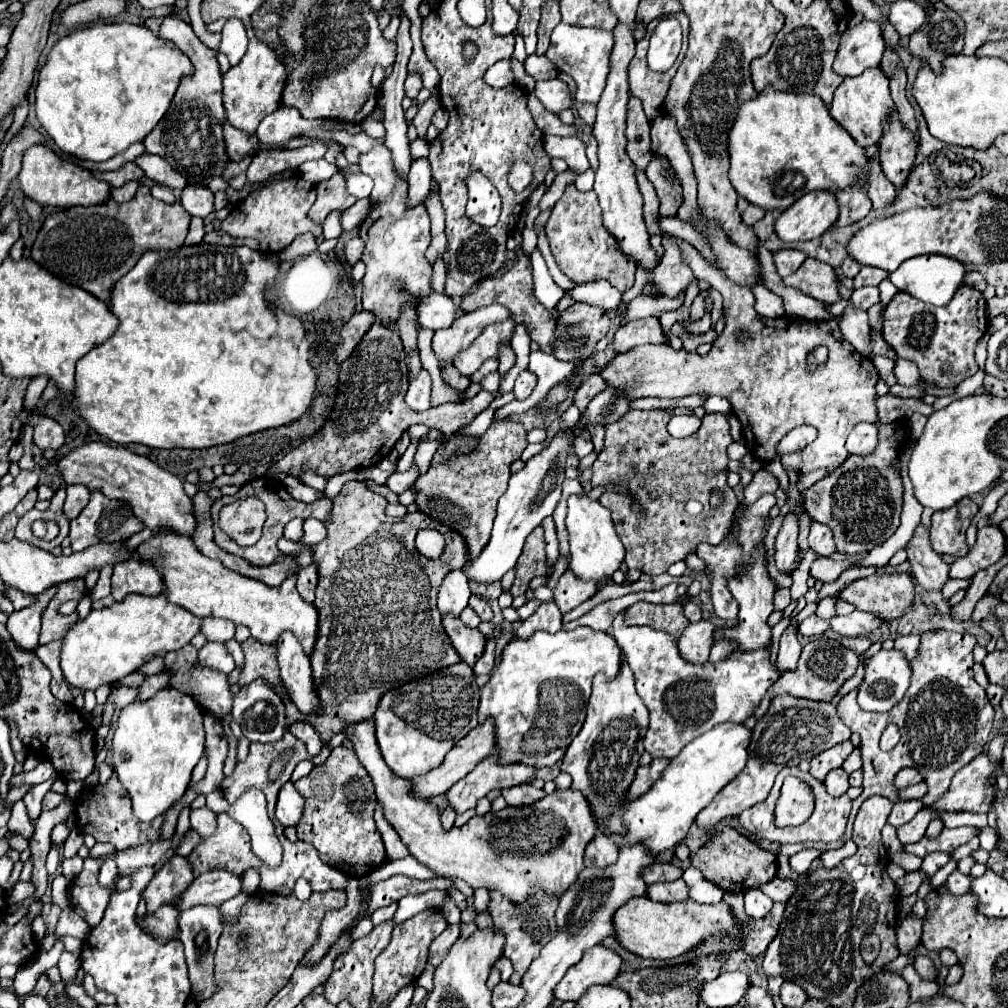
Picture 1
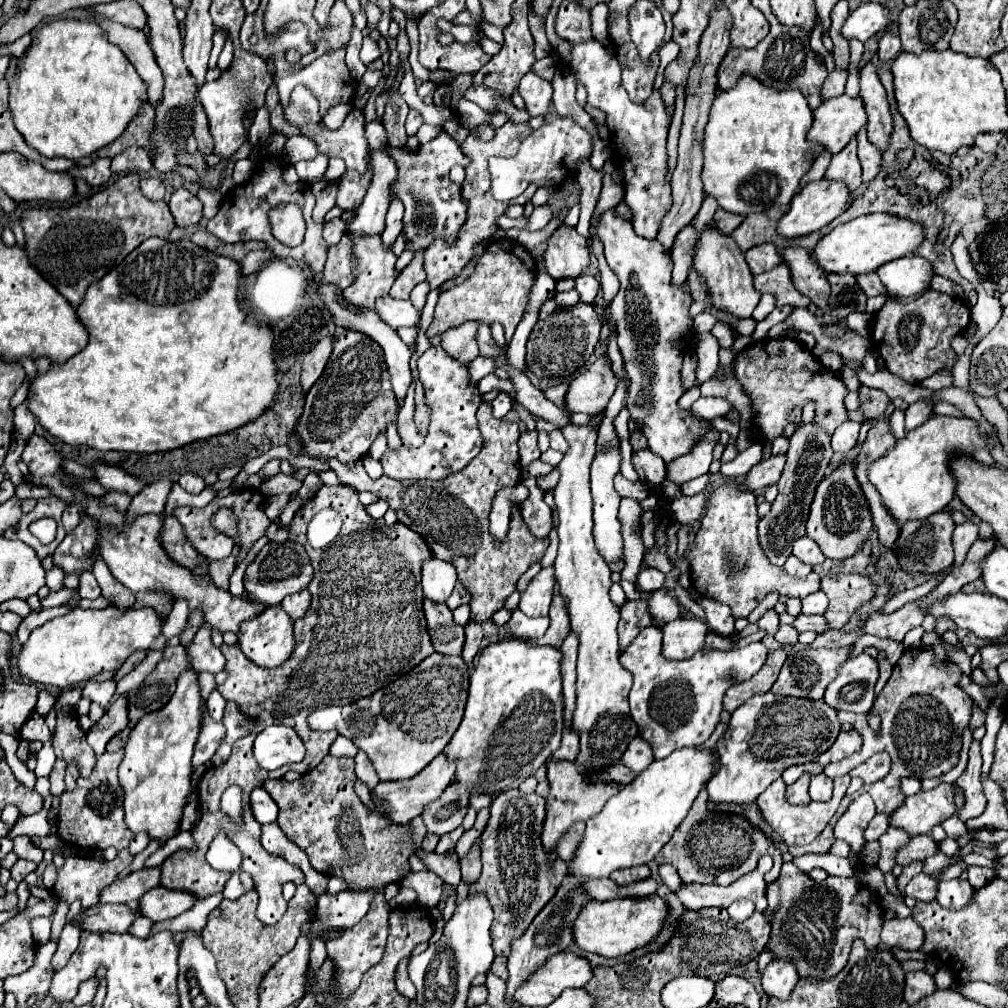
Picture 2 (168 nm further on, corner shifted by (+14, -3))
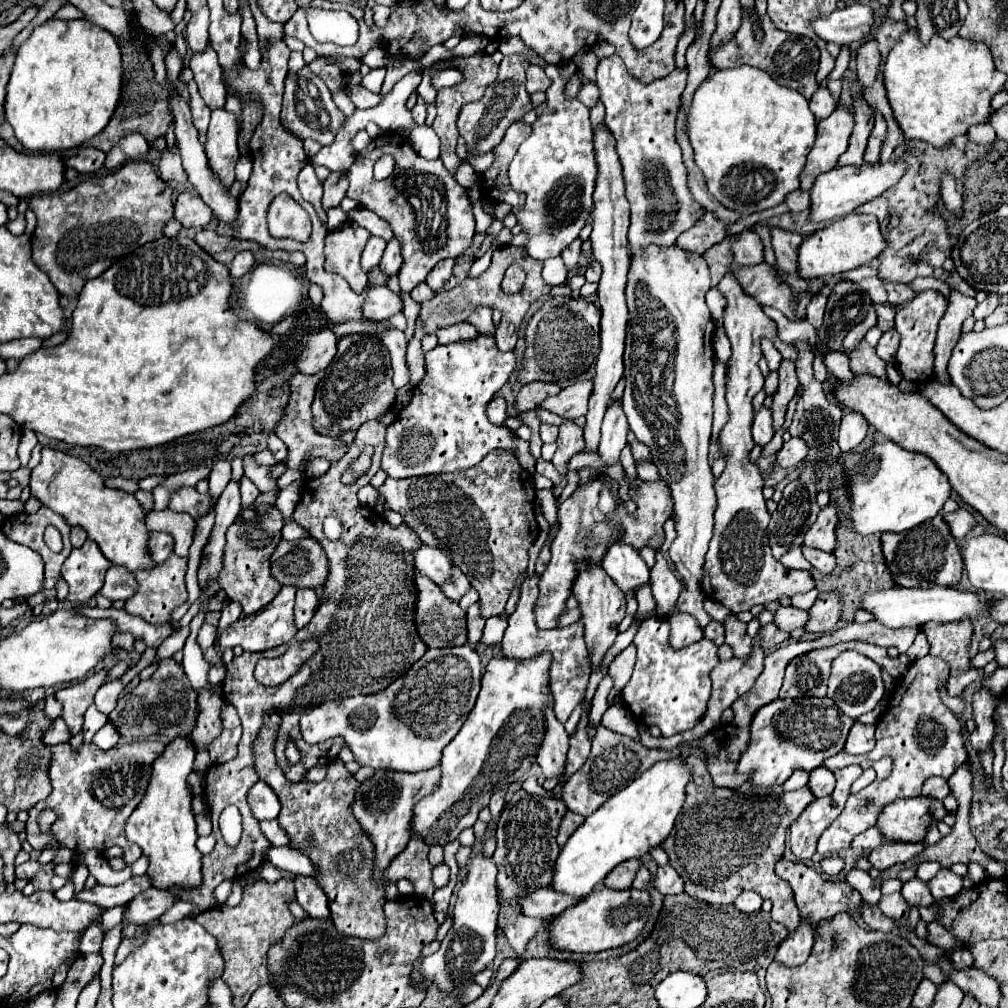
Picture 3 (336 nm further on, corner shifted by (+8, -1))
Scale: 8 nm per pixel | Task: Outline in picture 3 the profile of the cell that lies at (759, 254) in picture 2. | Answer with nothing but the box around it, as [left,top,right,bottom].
[731,230,763,266]

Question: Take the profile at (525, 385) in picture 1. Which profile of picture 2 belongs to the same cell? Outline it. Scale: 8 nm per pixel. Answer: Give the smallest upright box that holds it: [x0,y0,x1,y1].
[491,392,513,418]

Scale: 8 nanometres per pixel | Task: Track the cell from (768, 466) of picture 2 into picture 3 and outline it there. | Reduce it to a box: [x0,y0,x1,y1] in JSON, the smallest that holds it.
[777,438,809,468]

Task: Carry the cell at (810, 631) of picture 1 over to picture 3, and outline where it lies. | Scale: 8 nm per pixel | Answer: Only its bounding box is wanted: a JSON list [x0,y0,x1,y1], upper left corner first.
[759,624,789,650]

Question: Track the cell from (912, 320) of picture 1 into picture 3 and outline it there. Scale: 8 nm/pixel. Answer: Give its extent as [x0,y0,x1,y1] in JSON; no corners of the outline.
[895,290,947,382]

